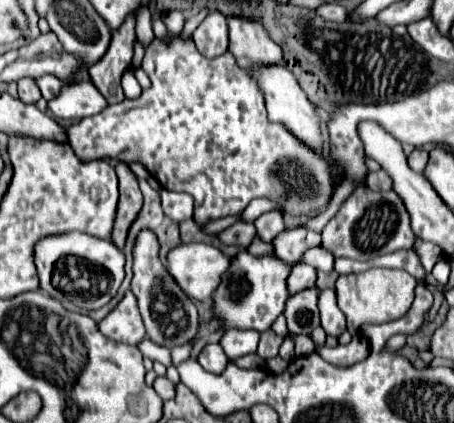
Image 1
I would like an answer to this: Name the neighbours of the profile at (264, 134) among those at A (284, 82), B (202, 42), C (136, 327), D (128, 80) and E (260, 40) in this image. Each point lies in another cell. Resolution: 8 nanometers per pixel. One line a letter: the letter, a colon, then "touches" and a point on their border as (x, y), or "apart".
A: touches (277, 122)
B: touches (204, 55)
C: apart
D: touches (135, 98)
E: touches (236, 61)

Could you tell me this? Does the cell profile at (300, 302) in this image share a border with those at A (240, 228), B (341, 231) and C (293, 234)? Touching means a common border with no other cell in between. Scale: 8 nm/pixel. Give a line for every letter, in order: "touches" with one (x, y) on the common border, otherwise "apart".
A: apart
B: apart
C: apart

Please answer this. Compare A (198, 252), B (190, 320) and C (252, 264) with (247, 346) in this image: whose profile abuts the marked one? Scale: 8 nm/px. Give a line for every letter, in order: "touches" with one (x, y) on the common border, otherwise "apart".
A: apart
B: apart
C: touches (238, 329)

